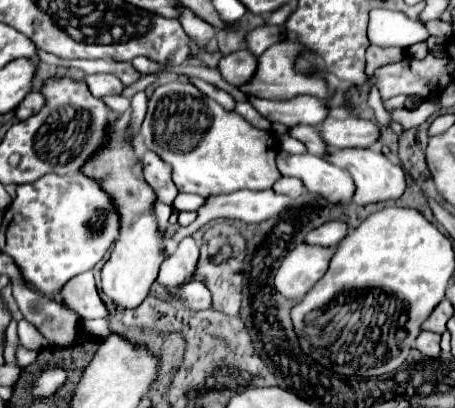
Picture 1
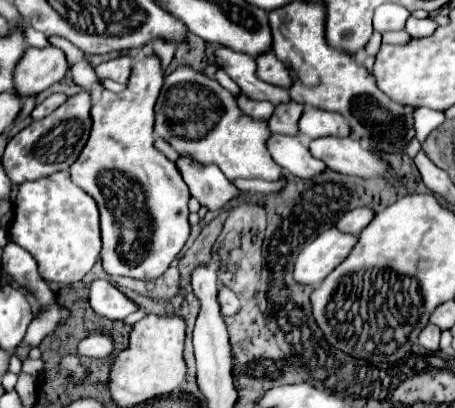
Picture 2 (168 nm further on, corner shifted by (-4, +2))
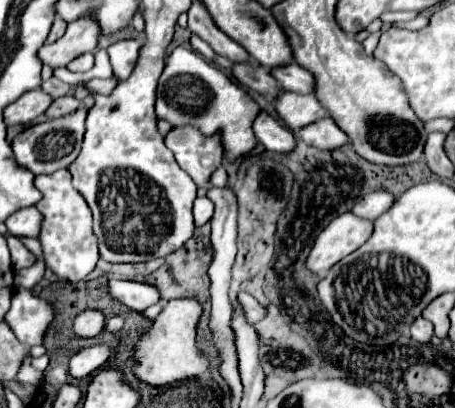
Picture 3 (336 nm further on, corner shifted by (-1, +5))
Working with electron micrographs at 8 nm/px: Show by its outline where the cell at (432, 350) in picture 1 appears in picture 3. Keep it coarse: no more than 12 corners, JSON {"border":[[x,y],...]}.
{"border":[[423,317],[415,319],[411,337],[429,343],[433,325]]}

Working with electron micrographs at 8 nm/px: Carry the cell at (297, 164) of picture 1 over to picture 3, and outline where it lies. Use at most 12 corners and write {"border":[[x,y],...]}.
{"border":[[269,113],[253,123],[255,137],[269,153],[289,155],[295,135]]}

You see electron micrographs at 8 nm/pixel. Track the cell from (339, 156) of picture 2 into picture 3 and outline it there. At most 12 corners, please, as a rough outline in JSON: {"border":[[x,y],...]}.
{"border":[[331,117],[299,131],[301,139],[321,151],[345,145],[343,131]]}

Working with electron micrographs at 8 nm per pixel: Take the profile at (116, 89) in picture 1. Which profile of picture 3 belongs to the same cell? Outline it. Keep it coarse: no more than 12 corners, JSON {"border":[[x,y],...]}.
{"border":[[137,39],[107,49],[119,81],[131,75],[141,43]]}

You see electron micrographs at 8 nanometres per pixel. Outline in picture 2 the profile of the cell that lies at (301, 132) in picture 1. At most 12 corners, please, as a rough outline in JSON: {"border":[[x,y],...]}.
{"border":[[276,106],[268,124],[272,132],[298,134],[300,106]]}

